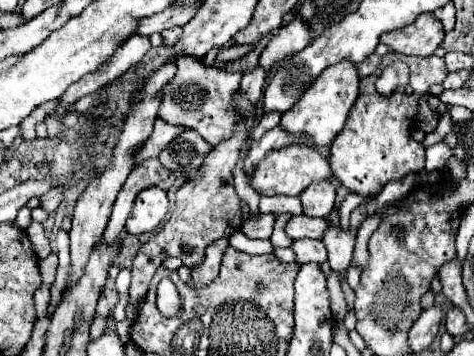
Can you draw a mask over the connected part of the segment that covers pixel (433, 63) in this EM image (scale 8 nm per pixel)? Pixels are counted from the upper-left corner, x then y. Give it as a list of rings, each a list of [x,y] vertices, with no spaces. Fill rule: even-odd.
[[[387,53],[381,65],[377,67],[377,71],[361,79],[359,97],[349,111],[343,131],[335,137],[335,143],[331,145],[329,163],[331,163],[333,175],[337,177],[337,181],[345,185],[349,191],[369,197],[369,195],[377,195],[387,181],[401,179],[407,173],[419,173],[425,165],[425,149],[421,143],[411,139],[409,127],[413,125],[413,119],[417,115],[419,97],[425,91],[429,91],[433,83],[441,83],[445,77],[447,77],[445,61],[437,55],[415,57],[415,55]],[[395,61],[403,61],[409,65],[411,93],[405,91],[405,87],[397,87],[391,97],[385,97],[377,93],[375,81],[381,75],[381,69],[385,69],[387,65]]]

